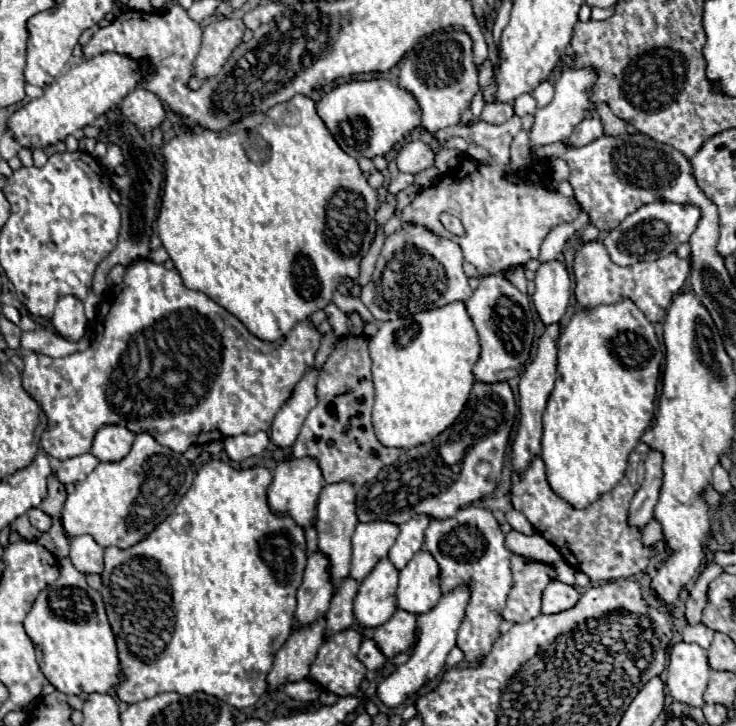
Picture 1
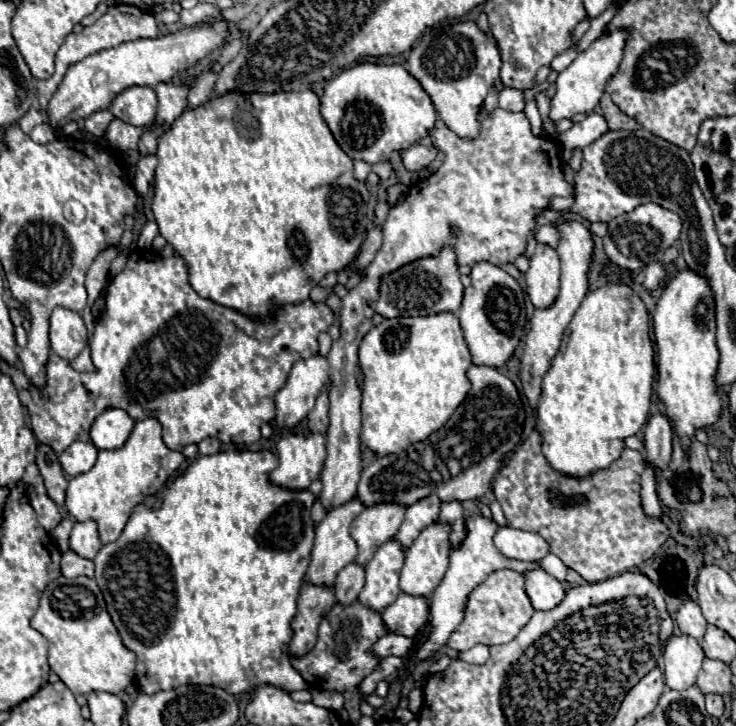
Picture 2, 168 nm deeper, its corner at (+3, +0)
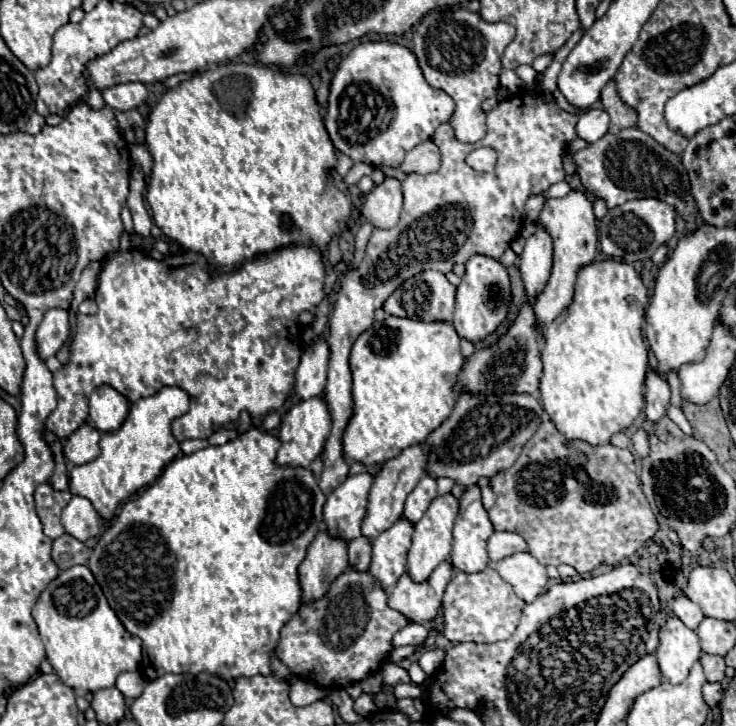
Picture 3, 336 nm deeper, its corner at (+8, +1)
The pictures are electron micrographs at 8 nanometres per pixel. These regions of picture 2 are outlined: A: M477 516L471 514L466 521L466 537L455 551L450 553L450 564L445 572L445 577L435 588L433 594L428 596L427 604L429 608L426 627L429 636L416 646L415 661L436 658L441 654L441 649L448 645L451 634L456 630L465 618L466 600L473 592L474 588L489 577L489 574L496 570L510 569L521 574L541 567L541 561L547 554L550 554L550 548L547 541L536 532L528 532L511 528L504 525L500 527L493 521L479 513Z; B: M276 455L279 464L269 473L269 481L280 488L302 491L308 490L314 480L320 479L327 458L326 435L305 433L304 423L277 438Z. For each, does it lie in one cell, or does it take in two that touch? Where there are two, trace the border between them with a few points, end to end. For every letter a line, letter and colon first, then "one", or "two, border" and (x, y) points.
A: two, border (499, 526), (493, 535), (492, 542), (503, 555), (526, 561), (539, 561)
B: one

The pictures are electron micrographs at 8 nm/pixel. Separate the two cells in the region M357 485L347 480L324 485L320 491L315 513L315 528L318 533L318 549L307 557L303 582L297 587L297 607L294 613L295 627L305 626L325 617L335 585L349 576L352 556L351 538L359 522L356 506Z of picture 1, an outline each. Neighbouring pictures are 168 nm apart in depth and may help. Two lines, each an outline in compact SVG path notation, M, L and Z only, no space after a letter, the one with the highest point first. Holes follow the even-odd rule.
M347 480L324 485L320 491L315 513L315 528L318 533L318 549L330 559L330 572L333 584L338 585L342 578L349 576L352 556L351 538L359 522L356 506L357 485Z
M316 549L307 557L303 582L297 587L297 607L294 613L295 627L305 626L318 618L325 617L335 584L330 572L330 559Z

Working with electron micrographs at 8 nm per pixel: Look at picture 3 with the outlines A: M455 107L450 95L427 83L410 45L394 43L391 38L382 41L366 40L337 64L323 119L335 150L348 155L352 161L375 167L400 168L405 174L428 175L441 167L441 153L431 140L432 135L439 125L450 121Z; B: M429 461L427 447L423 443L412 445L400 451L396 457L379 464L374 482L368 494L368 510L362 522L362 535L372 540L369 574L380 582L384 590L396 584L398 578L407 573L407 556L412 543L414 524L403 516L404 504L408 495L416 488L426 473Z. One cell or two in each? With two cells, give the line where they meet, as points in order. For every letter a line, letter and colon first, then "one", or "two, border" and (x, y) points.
A: two, border (430, 140), (427, 139), (416, 144), (404, 156), (399, 164), (400, 167)
B: two, border (402, 516), (387, 528), (372, 540)

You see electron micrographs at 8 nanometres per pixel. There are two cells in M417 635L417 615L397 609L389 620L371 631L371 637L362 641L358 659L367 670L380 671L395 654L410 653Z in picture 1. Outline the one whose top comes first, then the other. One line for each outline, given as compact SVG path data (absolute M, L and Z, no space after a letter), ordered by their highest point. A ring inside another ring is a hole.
M397 609L389 620L371 631L372 639L388 659L399 652L410 653L417 635L417 615L402 609Z
M366 637L360 646L358 652L358 659L360 659L367 670L380 671L384 668L386 662L390 659L387 658L382 650L378 648L376 641L372 637Z

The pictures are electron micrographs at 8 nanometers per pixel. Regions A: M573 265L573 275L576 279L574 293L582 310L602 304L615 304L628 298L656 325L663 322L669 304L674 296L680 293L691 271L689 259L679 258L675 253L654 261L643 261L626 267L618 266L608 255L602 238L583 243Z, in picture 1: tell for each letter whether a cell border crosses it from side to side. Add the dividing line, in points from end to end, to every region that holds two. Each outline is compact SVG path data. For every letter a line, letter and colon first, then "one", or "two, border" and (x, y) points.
A: one

